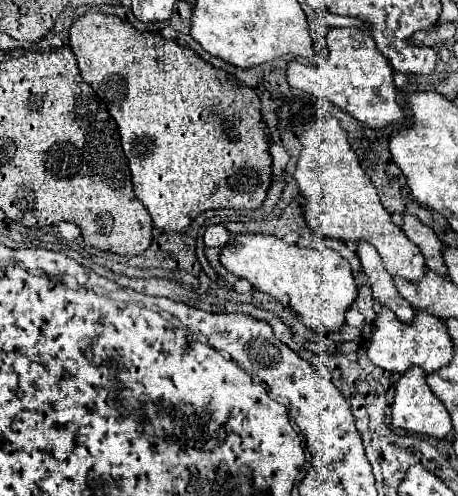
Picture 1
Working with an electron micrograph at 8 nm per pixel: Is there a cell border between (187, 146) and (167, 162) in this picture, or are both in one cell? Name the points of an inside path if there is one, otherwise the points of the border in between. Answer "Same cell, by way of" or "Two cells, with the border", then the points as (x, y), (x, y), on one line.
Same cell, by way of (169, 151)

